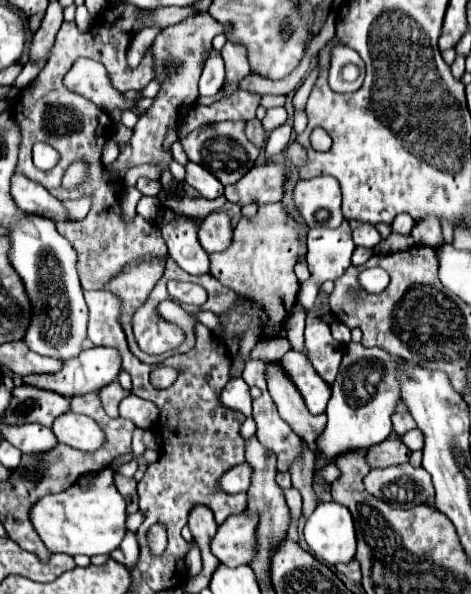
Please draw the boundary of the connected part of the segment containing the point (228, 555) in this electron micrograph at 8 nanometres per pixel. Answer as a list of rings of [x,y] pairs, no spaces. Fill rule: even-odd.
[[[248,510],[228,516],[210,544],[212,554],[230,568],[252,564],[256,556],[258,518],[258,514],[252,514]]]

